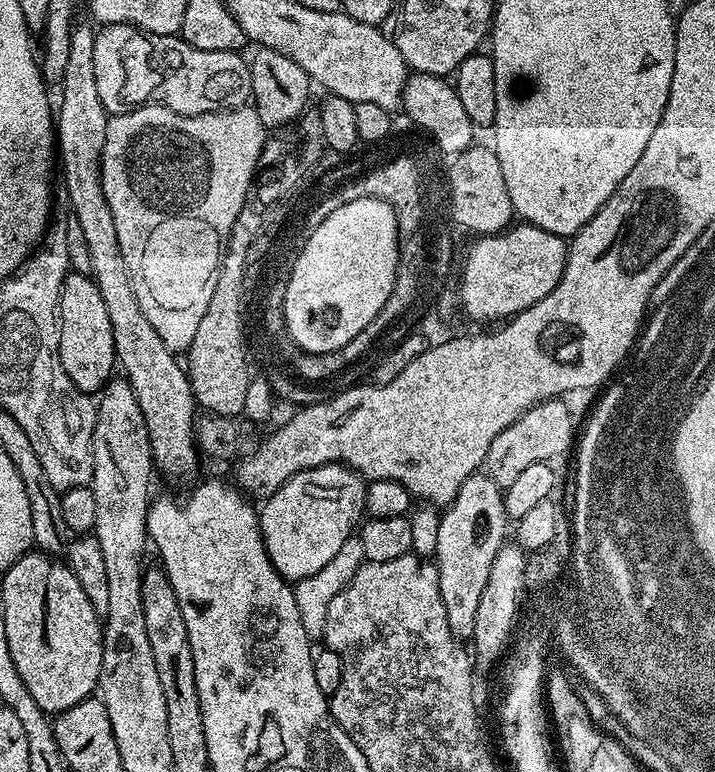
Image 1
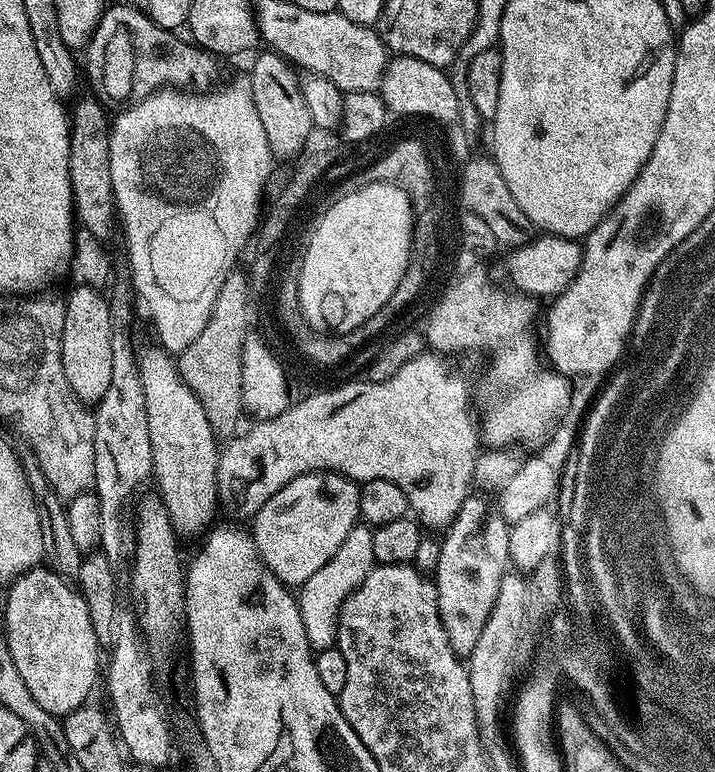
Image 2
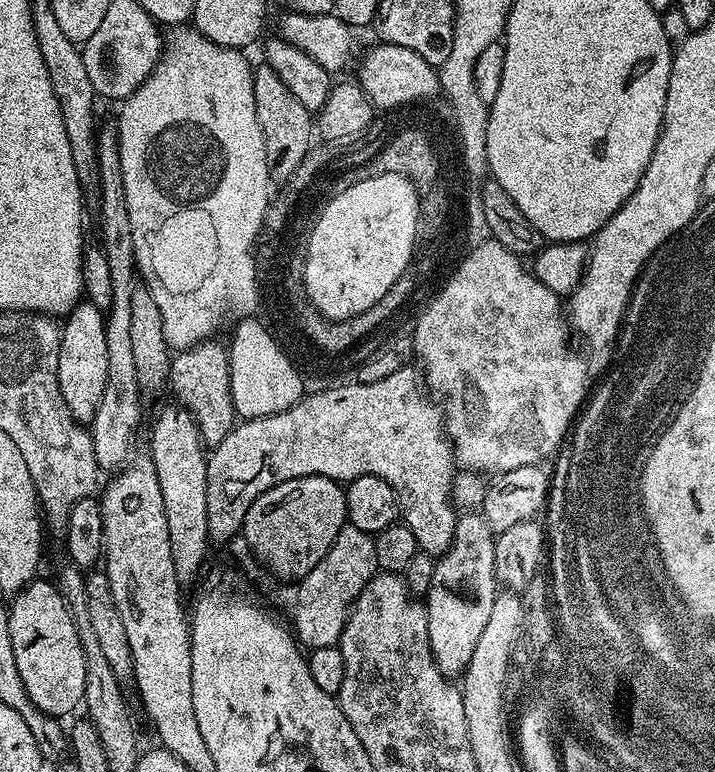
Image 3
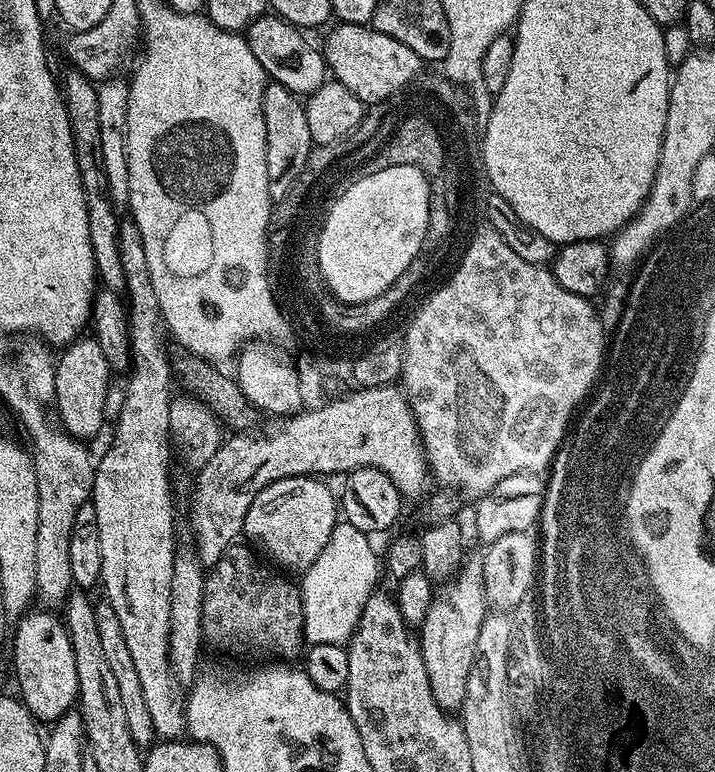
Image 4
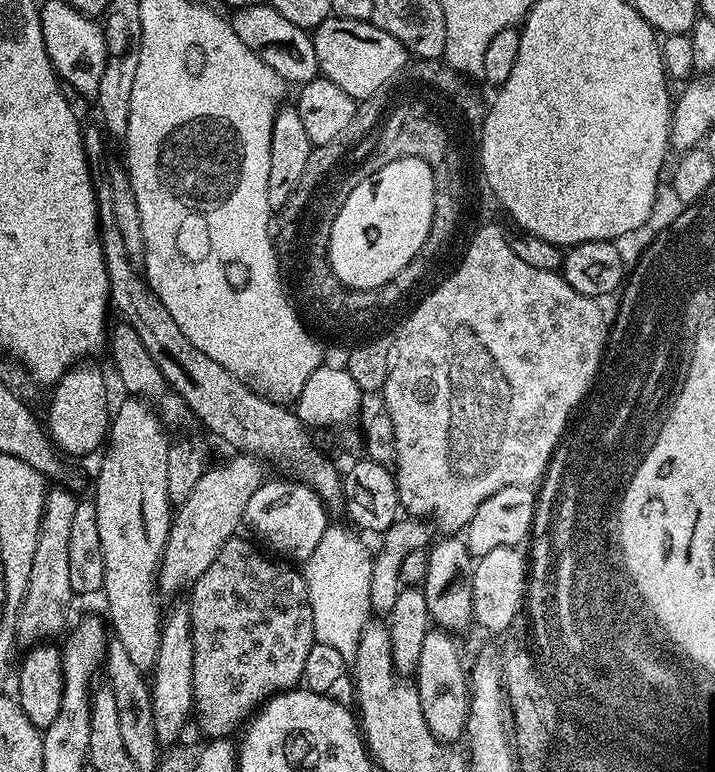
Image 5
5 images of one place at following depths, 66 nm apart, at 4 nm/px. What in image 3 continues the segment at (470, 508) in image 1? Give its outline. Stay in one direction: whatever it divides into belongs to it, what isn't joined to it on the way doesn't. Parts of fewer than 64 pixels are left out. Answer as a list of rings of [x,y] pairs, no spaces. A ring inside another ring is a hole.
[[[461,515],[456,522],[452,545],[435,561],[433,581],[426,595],[428,637],[434,662],[446,677],[459,677],[468,667],[470,654],[490,618],[490,610],[494,610],[498,595],[496,539],[483,515]]]

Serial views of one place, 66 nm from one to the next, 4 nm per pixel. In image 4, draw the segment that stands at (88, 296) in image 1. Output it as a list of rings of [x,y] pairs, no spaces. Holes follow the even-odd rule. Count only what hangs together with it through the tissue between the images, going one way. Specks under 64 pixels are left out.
[[[77,338],[63,349],[64,352],[56,360],[54,374],[54,407],[61,428],[81,442],[88,442],[91,436],[100,432],[106,421],[106,398],[110,381],[110,369],[106,362],[106,354],[102,354],[102,346],[98,346],[95,338]]]

